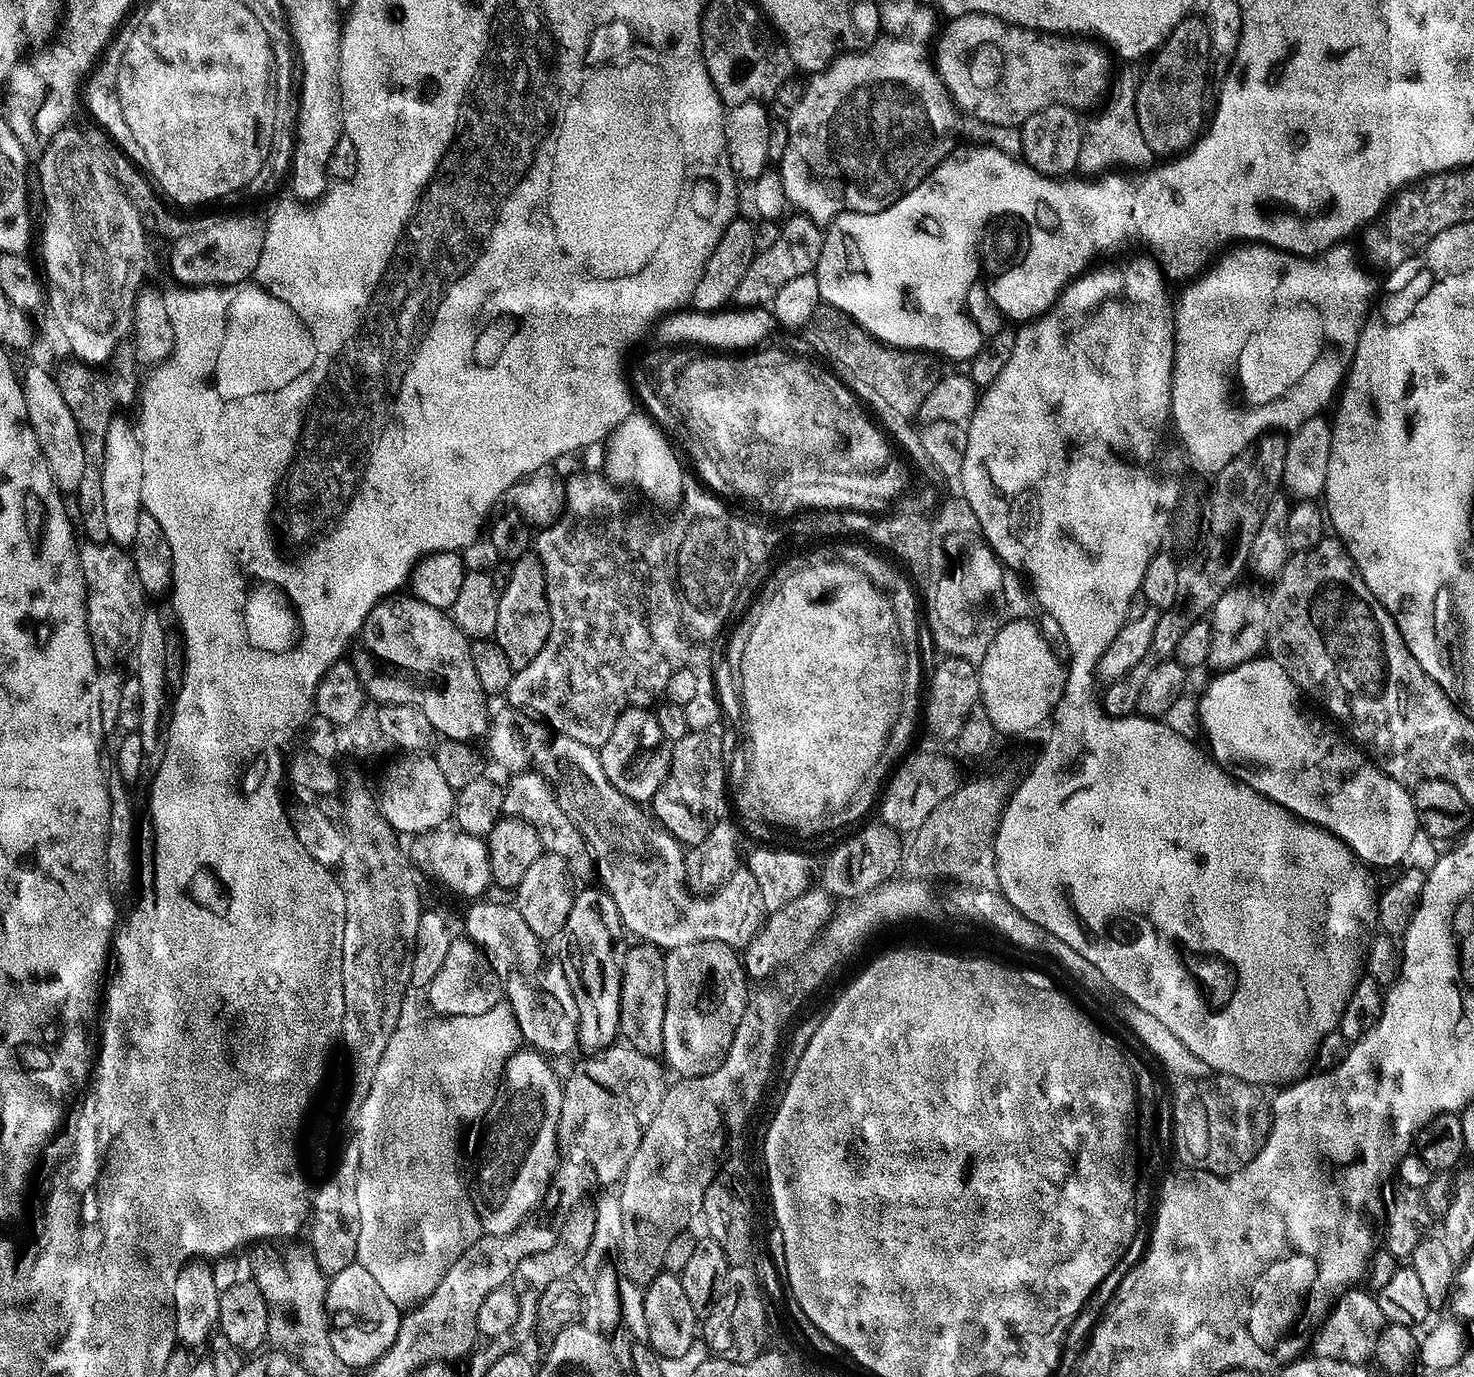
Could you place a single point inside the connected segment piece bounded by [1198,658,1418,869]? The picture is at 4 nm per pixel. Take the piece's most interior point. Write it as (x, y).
(1251, 715)

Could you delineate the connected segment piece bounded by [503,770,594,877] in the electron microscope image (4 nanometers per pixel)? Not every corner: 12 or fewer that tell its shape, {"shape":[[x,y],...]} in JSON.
{"shape":[[521,770],[503,811],[534,826],[577,877],[593,871],[584,835],[539,771]]}

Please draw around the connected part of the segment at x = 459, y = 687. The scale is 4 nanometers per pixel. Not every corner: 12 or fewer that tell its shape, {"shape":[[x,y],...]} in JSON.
{"shape":[[415,595],[381,599],[355,641],[376,702],[472,742],[484,717],[468,637]]}

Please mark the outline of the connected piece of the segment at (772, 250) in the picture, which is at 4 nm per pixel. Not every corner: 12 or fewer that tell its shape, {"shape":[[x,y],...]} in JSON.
{"shape":[[792,215],[746,266],[733,301],[771,305],[790,278],[809,275],[821,225]]}

